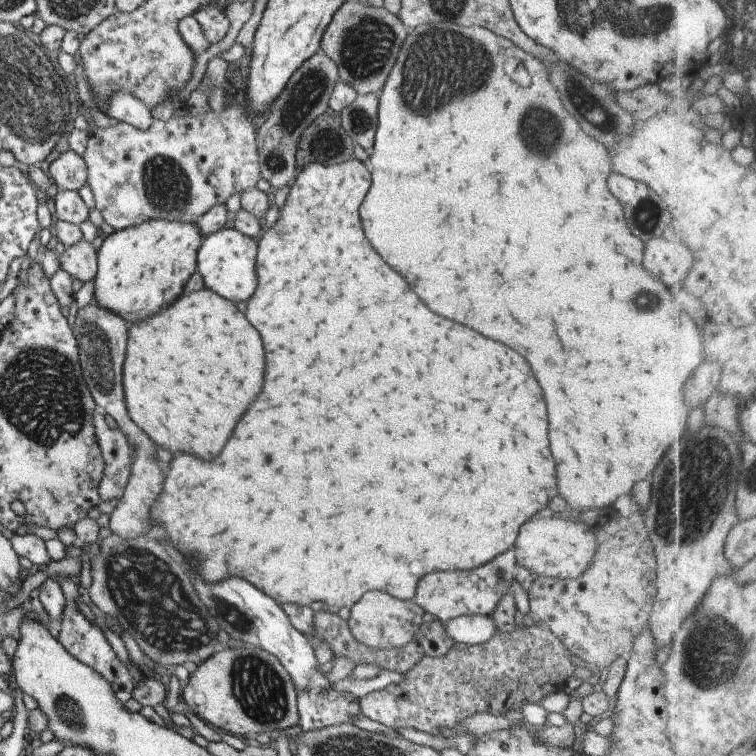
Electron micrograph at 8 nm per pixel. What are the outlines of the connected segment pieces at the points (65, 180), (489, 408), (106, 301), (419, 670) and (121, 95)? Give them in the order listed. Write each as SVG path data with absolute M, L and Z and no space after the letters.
M69 149L50 163L47 174L58 189L78 191L86 184L87 169L83 159Z
M351 158L351 160L345 160L339 164L333 164L330 166L324 166L323 164L307 164L303 166L299 172L296 172L295 178L293 178L290 189L286 198L283 202L283 206L278 212L278 218L275 223L261 231L260 236L256 241L256 287L253 294L246 300L247 301L247 320L249 324L259 332L261 336L261 342L263 342L263 348L265 348L265 360L267 360L267 368L265 368L265 384L263 384L263 390L261 394L257 396L257 400L249 406L249 410L245 412L245 416L241 416L241 420L237 422L237 428L233 430L231 438L227 440L225 448L221 450L221 454L217 456L217 460L205 464L193 456L187 456L183 453L173 454L173 458L167 469L164 469L165 478L162 484L162 493L158 496L158 499L152 505L150 509L150 519L152 525L161 524L165 529L164 541L169 546L169 552L177 557L177 550L181 554L189 552L191 557L198 558L198 573L209 582L220 581L227 577L240 576L252 584L257 590L263 592L267 596L270 596L279 606L283 603L298 604L299 606L311 606L313 608L327 608L329 606L335 606L335 608L341 608L347 606L351 608L361 596L369 591L383 591L390 594L391 597L401 599L402 601L410 601L413 598L416 582L426 574L433 571L468 571L472 568L481 566L486 562L489 562L492 558L495 558L498 554L505 552L510 549L513 544L521 524L528 521L533 516L537 515L539 510L547 507L547 503L555 494L557 494L557 484L555 484L555 466L553 466L553 458L549 454L549 442L547 442L547 416L545 416L545 402L543 402L543 396L541 396L541 390L539 390L539 384L535 382L527 362L517 354L513 352L511 348L495 342L495 340L489 340L481 334L477 334L475 330L471 328L465 328L463 324L457 324L457 322L451 322L451 320L445 320L445 318L435 318L433 312L429 312L429 308L415 296L415 292L405 284L405 280L393 272L379 256L377 252L369 246L369 242L365 240L363 232L361 232L361 224L359 224L359 216L357 216L357 210L367 188L369 188L369 168L366 163Z
M146 220L136 227L114 231L102 240L96 251L93 300L99 307L120 316L126 324L138 323L156 315L159 310L167 309L182 294L187 279L196 271L196 252L201 241L197 227L180 220Z
M535 622L532 626L521 629L515 626L508 634L494 632L489 640L476 645L453 643L443 656L433 658L426 657L415 663L404 675L405 681L388 686L360 697L358 699L358 712L375 720L387 728L415 728L421 732L435 735L437 728L453 728L457 722L475 713L486 712L492 715L500 715L501 712L519 707L525 703L539 704L541 697L550 695L553 691L563 688L567 677L584 679L591 677L591 672L582 667L573 667L567 655L569 652L545 628L544 624Z
M117 91L112 94L108 101L108 106L103 113L122 123L130 124L137 130L145 130L151 123L152 117L149 109L134 96L123 91Z

